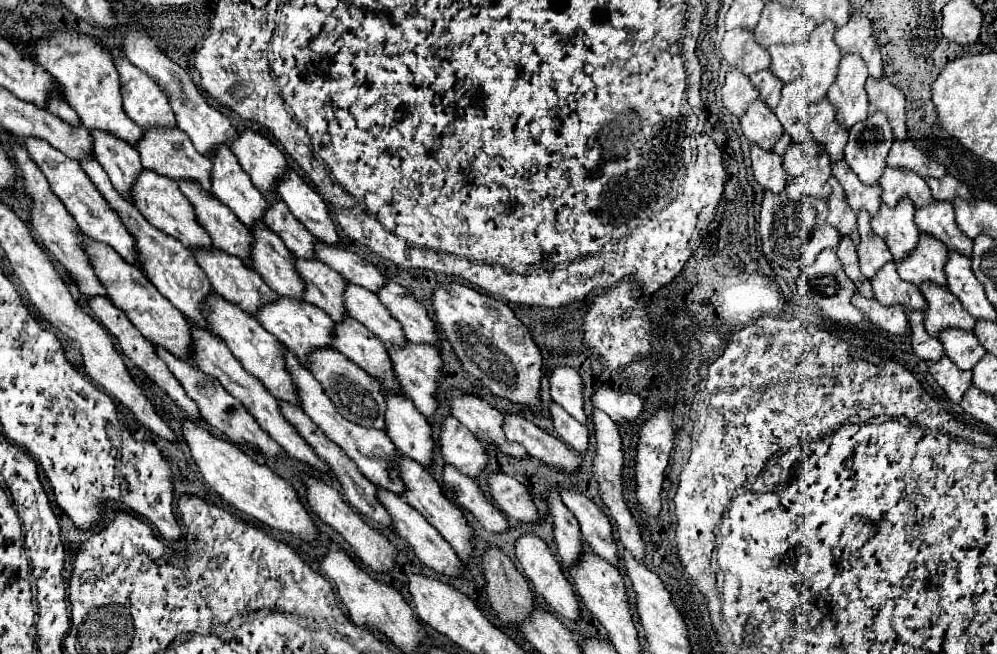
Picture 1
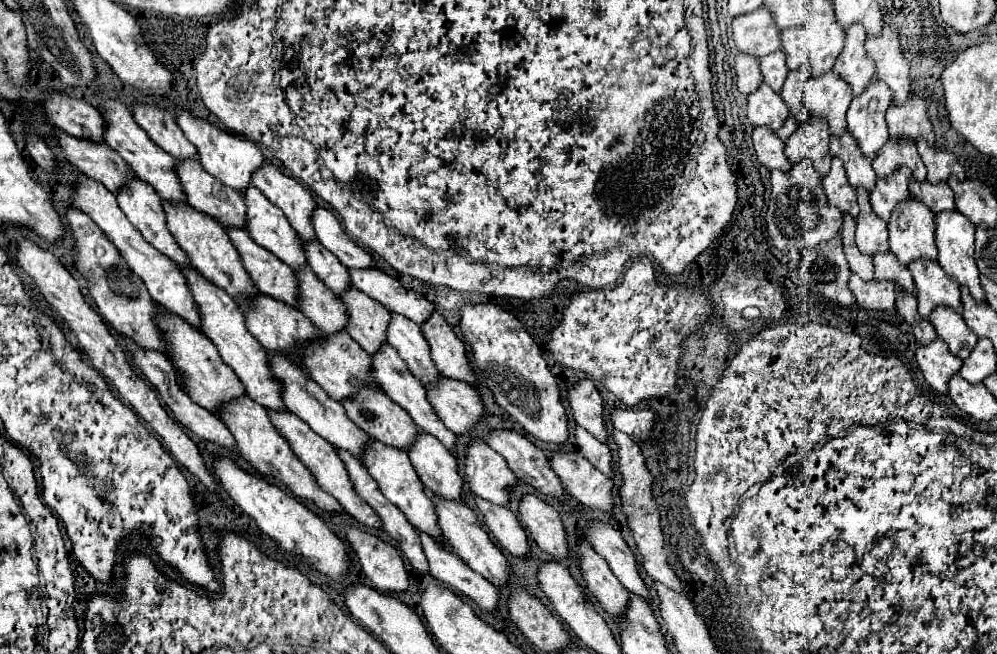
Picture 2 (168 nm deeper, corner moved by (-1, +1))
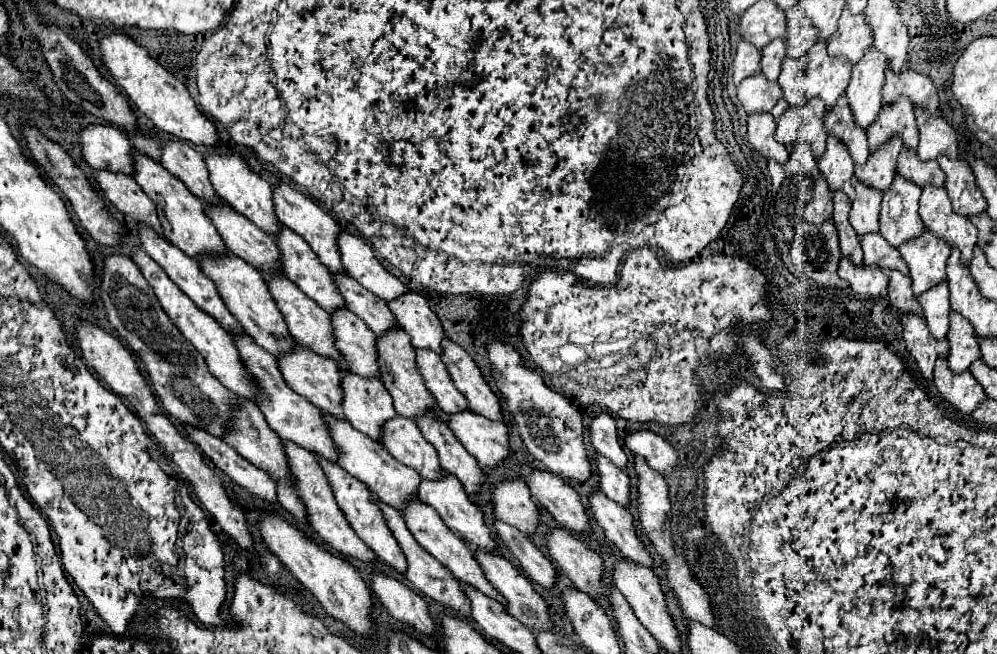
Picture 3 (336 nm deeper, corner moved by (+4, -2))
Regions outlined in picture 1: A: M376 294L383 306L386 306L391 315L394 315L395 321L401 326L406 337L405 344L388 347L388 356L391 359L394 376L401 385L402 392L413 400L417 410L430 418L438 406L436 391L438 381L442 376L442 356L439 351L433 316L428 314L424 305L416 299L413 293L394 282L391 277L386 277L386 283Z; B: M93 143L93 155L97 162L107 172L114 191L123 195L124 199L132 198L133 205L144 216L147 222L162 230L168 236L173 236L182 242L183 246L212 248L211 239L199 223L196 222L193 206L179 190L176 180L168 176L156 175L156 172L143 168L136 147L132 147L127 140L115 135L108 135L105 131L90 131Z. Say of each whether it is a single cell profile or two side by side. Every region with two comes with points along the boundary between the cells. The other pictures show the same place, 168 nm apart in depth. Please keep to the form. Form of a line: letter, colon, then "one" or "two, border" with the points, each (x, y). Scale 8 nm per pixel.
A: two, border (406, 341), (414, 343), (426, 341), (438, 347)
B: two, border (144, 169), (137, 175), (129, 190), (131, 197)

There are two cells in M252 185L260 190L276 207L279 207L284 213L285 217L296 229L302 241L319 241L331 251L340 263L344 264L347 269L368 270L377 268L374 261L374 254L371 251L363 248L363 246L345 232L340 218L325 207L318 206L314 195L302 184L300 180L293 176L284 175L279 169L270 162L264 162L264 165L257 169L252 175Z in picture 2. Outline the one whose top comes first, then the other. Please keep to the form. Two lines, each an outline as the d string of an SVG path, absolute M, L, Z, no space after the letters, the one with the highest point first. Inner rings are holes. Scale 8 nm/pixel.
M264 162L252 175L252 185L282 210L302 241L317 240L312 214L318 205L313 193L300 180L284 175L275 165Z
M318 206L312 214L312 221L317 241L331 251L348 270L377 268L374 254L347 235L334 211Z

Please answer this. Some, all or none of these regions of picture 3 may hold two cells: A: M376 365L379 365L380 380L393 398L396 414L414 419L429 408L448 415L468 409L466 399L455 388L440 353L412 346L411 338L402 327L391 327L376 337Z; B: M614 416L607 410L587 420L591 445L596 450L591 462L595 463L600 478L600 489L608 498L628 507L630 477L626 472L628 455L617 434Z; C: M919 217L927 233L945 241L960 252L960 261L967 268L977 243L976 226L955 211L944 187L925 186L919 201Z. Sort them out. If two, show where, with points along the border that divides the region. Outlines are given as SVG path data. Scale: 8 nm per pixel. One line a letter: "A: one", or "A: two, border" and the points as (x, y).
A: two, border (416, 348), (414, 350), (415, 368), (423, 382), (423, 386), (438, 408)
B: two, border (596, 453), (602, 453), (625, 471)
C: one

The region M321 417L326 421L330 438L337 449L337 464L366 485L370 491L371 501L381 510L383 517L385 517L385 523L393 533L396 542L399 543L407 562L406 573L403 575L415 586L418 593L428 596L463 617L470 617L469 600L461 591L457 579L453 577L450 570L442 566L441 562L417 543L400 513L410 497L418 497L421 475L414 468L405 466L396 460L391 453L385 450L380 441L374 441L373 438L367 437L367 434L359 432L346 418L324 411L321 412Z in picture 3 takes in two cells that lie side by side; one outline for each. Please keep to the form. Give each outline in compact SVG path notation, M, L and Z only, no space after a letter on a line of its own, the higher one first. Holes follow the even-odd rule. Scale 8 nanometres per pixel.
M324 411L321 412L321 417L326 421L330 438L337 449L337 464L363 482L370 492L377 494L379 500L401 511L410 497L418 497L422 477L414 468L396 460L380 441L374 441L373 438L367 437L367 434L359 432L346 418Z
M370 492L370 498L379 510L381 510L383 517L385 517L385 523L387 523L389 530L393 533L396 542L399 543L400 549L407 562L406 573L403 575L409 579L409 582L411 582L413 586L415 586L415 590L418 591L418 593L439 602L447 609L458 612L463 617L470 617L469 600L463 591L461 591L457 579L453 577L450 570L447 570L445 566L442 566L441 562L437 561L432 554L429 554L427 550L424 550L423 547L417 543L417 540L415 540L413 534L411 534L409 528L407 528L400 510L393 509L393 507L386 504L386 502L379 500L377 494L373 492Z

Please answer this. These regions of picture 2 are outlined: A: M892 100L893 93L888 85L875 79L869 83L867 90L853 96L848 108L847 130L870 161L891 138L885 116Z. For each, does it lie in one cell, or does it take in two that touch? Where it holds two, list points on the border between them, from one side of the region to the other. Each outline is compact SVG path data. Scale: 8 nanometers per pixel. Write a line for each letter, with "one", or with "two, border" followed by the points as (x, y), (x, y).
A: one

